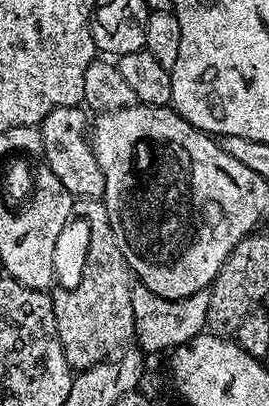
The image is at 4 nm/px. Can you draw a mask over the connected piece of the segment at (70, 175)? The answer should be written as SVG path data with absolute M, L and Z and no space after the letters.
M80 105L55 108L39 124L41 135L41 150L45 154L44 165L55 176L59 176L59 184L67 188L74 199L84 200L105 197L105 181L97 161L93 155L93 143L87 131L91 126L91 118Z

